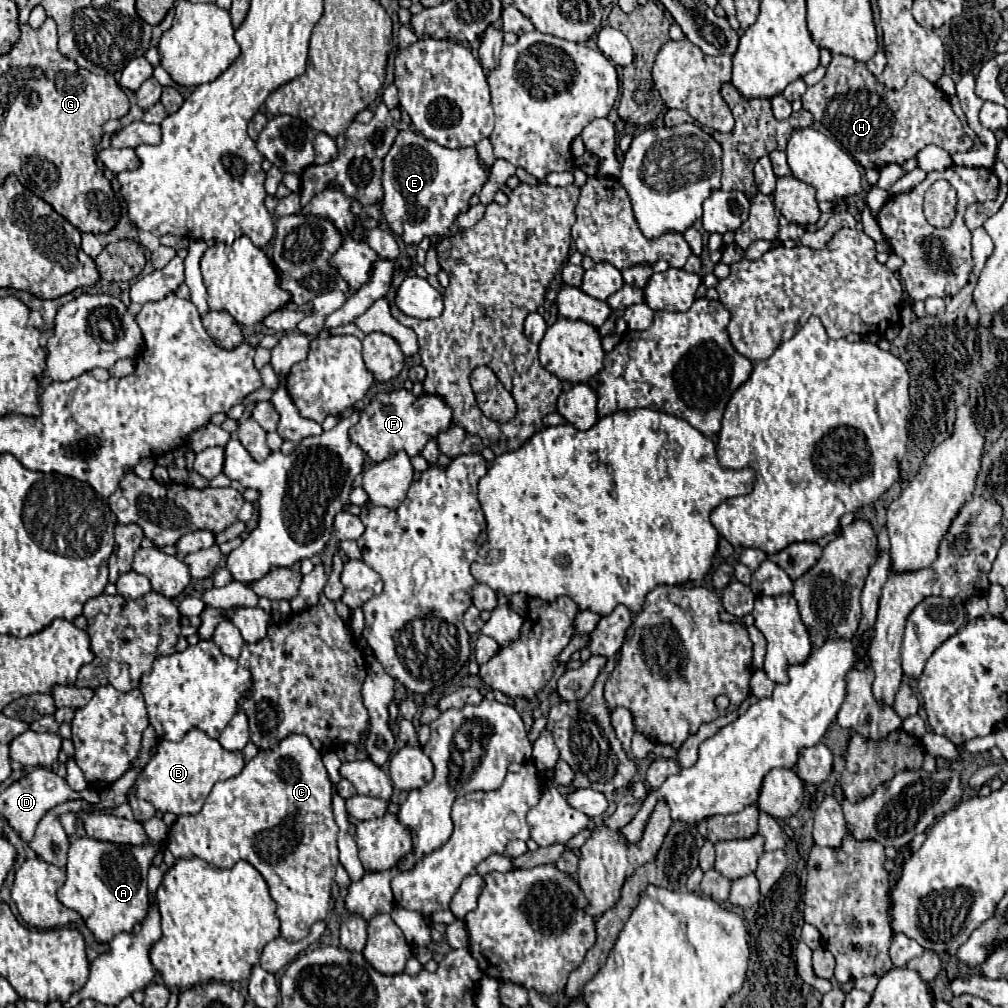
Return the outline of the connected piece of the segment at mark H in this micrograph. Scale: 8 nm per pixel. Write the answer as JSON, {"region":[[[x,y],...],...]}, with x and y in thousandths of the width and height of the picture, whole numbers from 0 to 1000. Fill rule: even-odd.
{"region":[[[830,54],[820,65],[818,77],[809,85],[803,85],[795,99],[797,107],[803,109],[807,117],[814,121],[856,167],[876,167],[878,163],[884,162],[895,164],[901,158],[908,157],[911,150],[920,143],[930,143],[943,153],[961,149],[965,145],[965,139],[957,135],[951,117],[943,109],[941,95],[910,71],[900,77],[894,89],[882,89],[868,79],[868,75],[858,67],[856,62]]]}

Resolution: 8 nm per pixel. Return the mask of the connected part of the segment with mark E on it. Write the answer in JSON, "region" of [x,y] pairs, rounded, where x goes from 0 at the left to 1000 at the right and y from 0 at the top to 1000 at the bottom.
{"region":[[[410,129],[396,131],[392,137],[392,143],[388,145],[386,153],[382,155],[380,161],[380,214],[388,228],[400,236],[402,242],[416,242],[422,234],[447,234],[453,230],[451,218],[455,210],[461,210],[465,206],[465,196],[469,192],[475,192],[479,183],[483,181],[483,171],[475,163],[471,147],[455,147],[455,149],[445,149],[430,139],[424,139],[418,133],[412,133]]]}

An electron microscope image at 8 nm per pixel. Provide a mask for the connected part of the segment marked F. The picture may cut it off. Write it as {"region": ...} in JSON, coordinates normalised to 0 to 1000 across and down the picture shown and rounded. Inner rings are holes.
{"region":[[[396,385],[372,391],[368,399],[358,407],[356,419],[346,427],[346,435],[370,458],[378,458],[396,446],[402,446],[406,452],[416,450],[420,442],[428,435],[434,435],[438,427],[443,427],[445,421],[447,421],[447,405],[436,393],[428,391],[412,393],[410,389]]]}

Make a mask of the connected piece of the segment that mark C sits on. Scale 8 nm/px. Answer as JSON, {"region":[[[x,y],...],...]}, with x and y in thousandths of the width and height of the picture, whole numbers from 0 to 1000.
{"region":[[[289,728],[277,736],[275,744],[259,744],[249,756],[243,758],[237,770],[213,778],[197,808],[178,810],[168,821],[166,841],[174,851],[195,849],[217,861],[231,861],[237,853],[245,853],[259,865],[267,879],[269,891],[275,897],[275,911],[279,913],[281,931],[293,935],[303,931],[309,919],[314,913],[322,913],[326,907],[326,883],[332,869],[332,859],[336,857],[336,821],[330,813],[328,790],[330,776],[320,760],[318,748],[311,742],[305,730]]]}

